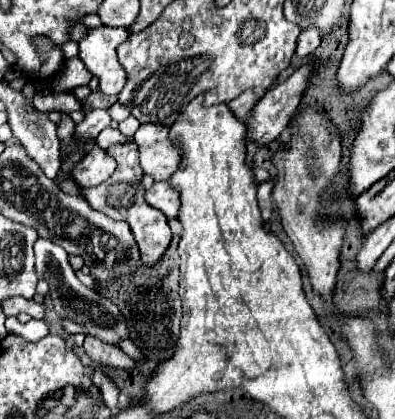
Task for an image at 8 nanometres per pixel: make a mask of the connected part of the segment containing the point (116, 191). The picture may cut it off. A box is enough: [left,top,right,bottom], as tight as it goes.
[84,143,172,265]

